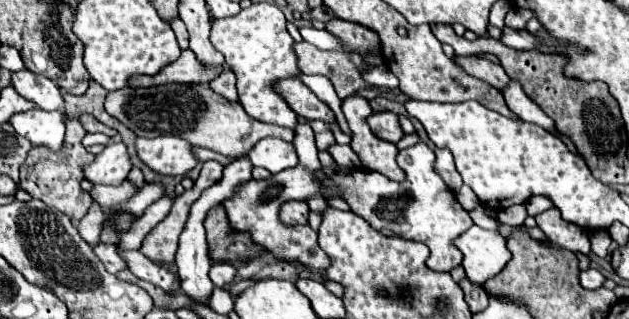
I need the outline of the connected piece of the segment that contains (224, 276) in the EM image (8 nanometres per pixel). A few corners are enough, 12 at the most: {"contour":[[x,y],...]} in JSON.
{"contour":[[212,264],[208,276],[222,288],[234,280],[236,268]]}

